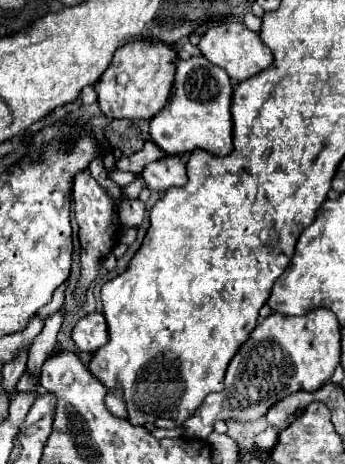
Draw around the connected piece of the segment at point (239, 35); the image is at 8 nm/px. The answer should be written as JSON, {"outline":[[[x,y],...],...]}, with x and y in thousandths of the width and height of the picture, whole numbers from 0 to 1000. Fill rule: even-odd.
{"outline":[[[643,50],[643,54],[609,58],[609,63],[591,71],[591,80],[580,84],[574,101],[580,101],[586,119],[591,119],[609,136],[643,144],[643,149],[667,162],[667,170],[672,170],[678,179],[696,179],[696,175],[725,170],[730,162],[765,153],[771,144],[788,140],[788,127],[794,127],[788,114],[783,114],[783,106],[777,106],[777,101],[759,93],[759,84],[748,80],[748,71],[725,67],[707,50]]]}

